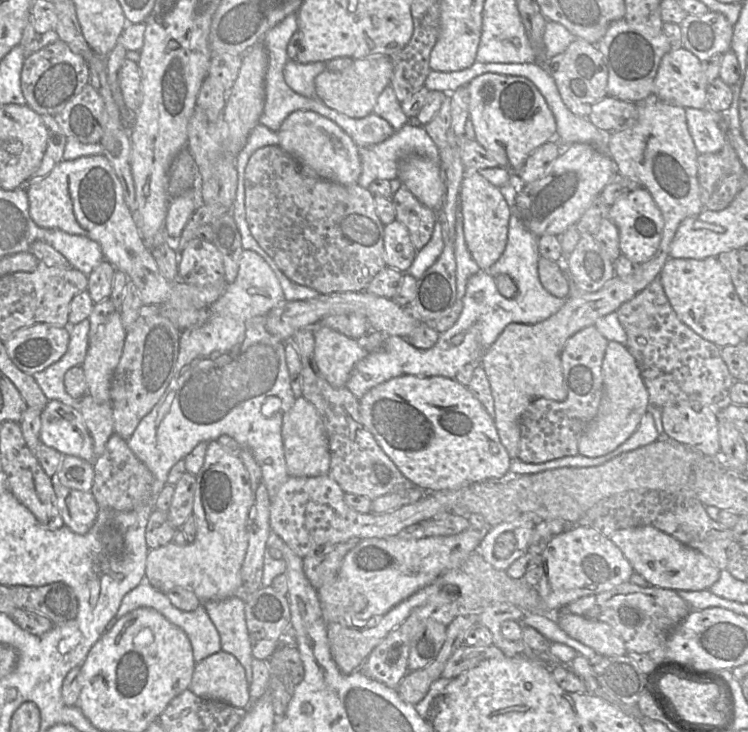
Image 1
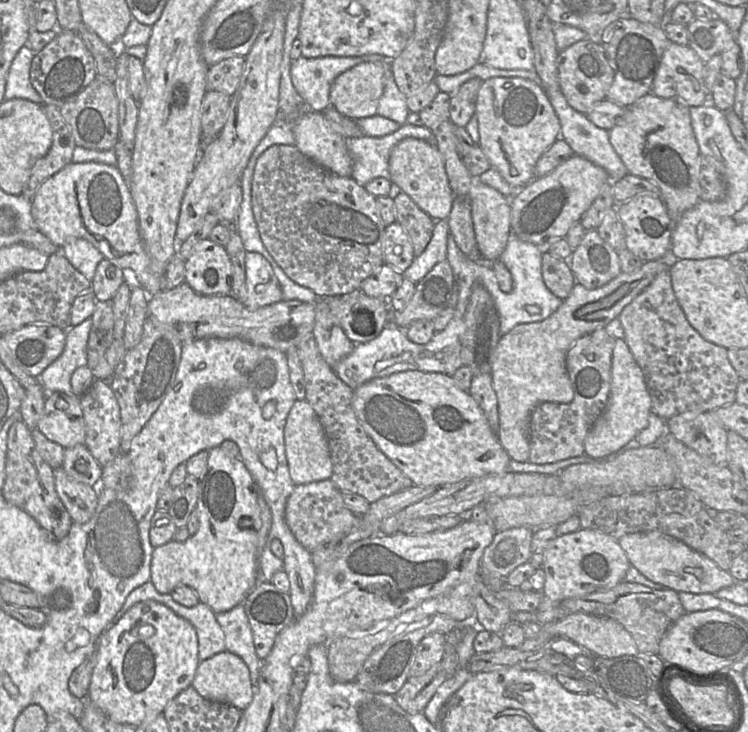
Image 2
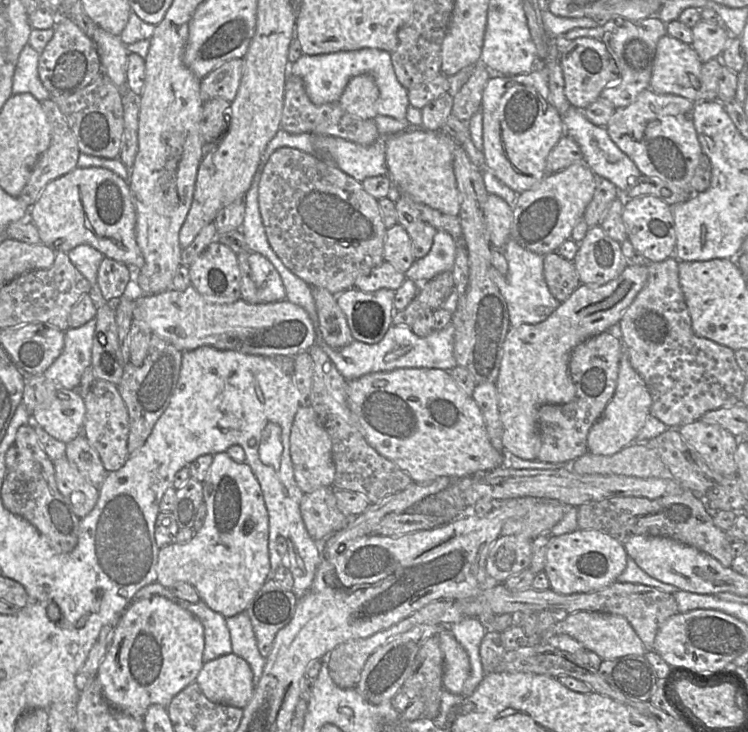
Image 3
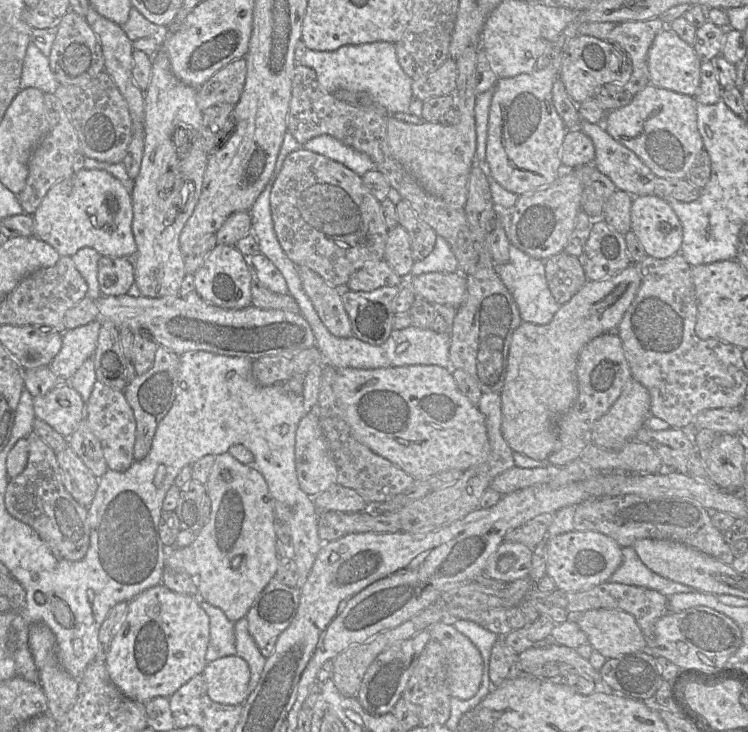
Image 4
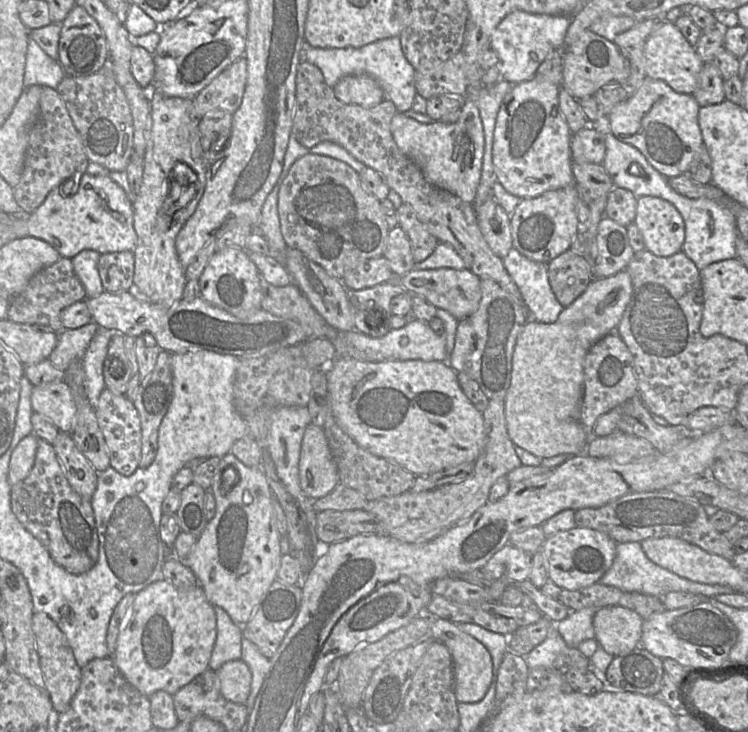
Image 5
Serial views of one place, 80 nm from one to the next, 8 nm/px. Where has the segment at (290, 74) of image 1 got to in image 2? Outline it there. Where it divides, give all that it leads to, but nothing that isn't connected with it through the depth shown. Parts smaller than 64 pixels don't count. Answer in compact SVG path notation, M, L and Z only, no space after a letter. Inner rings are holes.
M380 55L319 58L301 56L291 62L292 84L308 109L322 112L330 106L329 95L334 80L353 66L372 61L387 62L388 59Z

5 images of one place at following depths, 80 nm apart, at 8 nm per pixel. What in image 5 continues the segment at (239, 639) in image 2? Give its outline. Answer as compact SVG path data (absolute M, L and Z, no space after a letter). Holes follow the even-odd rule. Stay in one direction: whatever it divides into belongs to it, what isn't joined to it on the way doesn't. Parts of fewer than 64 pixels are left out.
M243 637L241 659L248 665L252 674L251 690L246 702L248 714L261 690L263 682L270 671L270 659L266 658L250 640Z

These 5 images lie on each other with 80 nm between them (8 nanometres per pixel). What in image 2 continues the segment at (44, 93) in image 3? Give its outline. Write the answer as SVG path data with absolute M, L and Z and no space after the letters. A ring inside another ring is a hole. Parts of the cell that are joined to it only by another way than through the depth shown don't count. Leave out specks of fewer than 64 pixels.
M28 45L18 51L8 71L5 100L22 98L42 105L42 99L30 81L30 68L35 54Z

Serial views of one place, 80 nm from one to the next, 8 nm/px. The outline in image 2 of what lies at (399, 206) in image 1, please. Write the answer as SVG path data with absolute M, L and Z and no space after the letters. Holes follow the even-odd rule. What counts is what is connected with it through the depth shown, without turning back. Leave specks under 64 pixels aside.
M403 191L397 195L394 203L396 221L408 234L415 257L417 257L426 249L433 235L435 220L420 209Z

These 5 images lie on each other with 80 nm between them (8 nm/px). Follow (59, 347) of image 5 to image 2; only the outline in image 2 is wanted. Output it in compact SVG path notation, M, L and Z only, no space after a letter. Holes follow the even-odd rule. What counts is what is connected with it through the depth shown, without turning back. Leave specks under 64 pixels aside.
M88 318L66 331L63 352L38 377L47 393L58 391L69 396L75 395L71 387L71 376L77 368L87 366L87 344L91 327L92 319Z

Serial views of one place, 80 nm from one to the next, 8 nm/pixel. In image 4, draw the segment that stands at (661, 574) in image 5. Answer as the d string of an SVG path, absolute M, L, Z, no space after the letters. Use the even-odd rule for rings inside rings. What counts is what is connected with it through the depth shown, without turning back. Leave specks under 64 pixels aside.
M632 546L622 547L622 562L608 581L653 589L667 597L681 592L699 592L651 571L643 564Z

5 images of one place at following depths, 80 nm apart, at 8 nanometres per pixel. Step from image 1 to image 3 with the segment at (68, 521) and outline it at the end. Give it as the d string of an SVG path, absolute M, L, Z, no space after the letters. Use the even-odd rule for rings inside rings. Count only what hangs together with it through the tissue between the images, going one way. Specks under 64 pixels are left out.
M66 456L54 461L55 479L59 492L69 501L74 513L82 519L95 507L99 497L99 486L91 484Z

